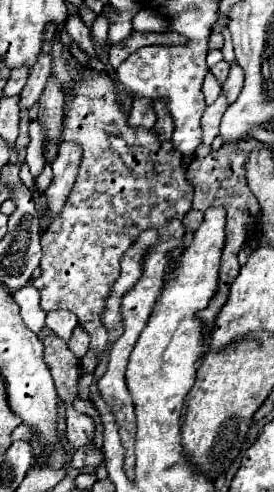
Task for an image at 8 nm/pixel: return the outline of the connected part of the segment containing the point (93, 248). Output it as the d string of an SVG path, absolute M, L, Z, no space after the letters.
M59 40L53 42L51 74L63 80L65 96L69 94L71 76L75 74L77 78L75 100L65 106L65 140L73 140L83 146L83 160L75 180L75 190L69 192L69 206L63 206L59 216L51 222L49 230L41 238L41 276L33 280L33 286L41 292L41 308L45 312L73 312L79 326L83 326L91 336L91 350L101 354L107 344L107 330L101 324L101 314L111 286L119 278L119 260L143 230L157 228L161 232L159 244L145 256L145 274L141 282L123 298L125 332L113 344L107 372L97 384L103 400L113 408L115 420L119 424L119 434L127 452L125 468L131 476L135 464L135 408L131 394L127 392L125 368L129 354L151 316L153 304L161 294L171 254L179 254L185 244L183 218L193 202L193 184L187 180L185 168L181 166L183 156L173 148L171 142L159 140L155 130L137 130L127 124L115 82L109 78L109 74L89 70L85 80L81 80L81 66Z

